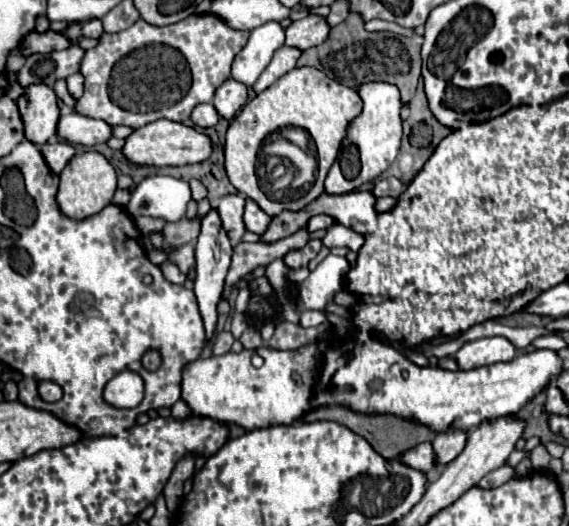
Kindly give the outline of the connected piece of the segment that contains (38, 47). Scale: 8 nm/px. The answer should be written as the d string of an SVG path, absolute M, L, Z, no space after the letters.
M31 31L29 35L25 35L25 39L21 39L21 53L27 57L31 53L51 53L51 51L61 51L67 49L71 43L55 33L55 31L45 31L45 33L37 33Z

